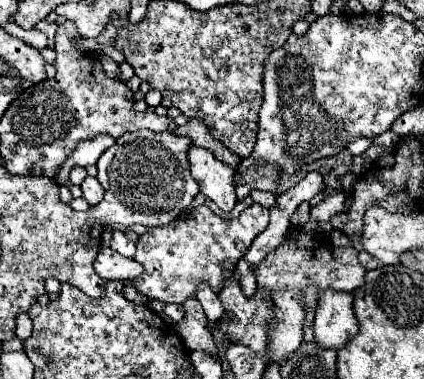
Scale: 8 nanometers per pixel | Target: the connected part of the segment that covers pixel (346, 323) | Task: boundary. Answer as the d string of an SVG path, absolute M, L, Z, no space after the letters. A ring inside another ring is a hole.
M323 291L315 311L315 341L321 347L343 349L343 345L357 333L357 319L353 315L353 295L343 291Z

